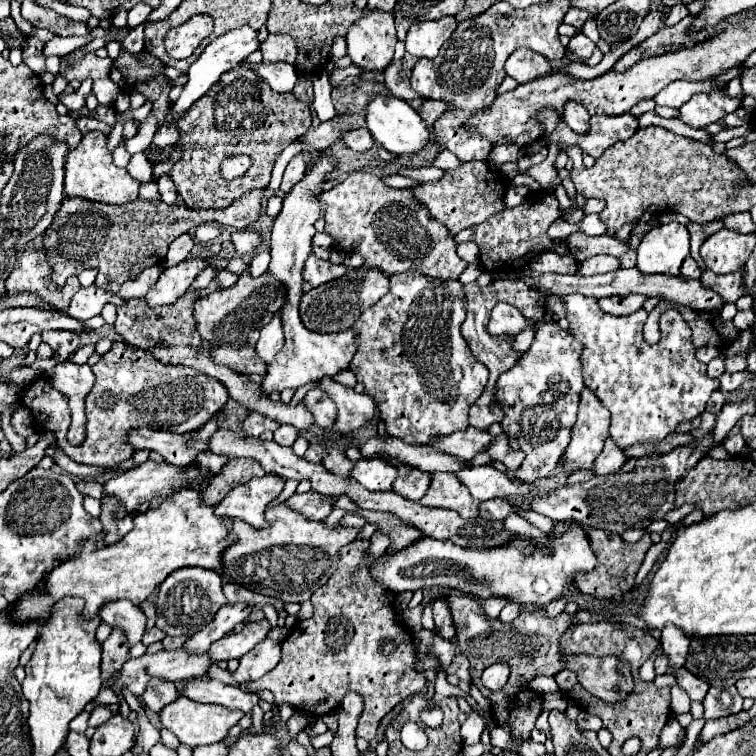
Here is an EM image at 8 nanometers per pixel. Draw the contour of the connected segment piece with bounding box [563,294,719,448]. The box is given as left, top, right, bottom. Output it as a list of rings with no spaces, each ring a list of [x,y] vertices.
[[[569,294],[563,296],[563,300],[567,304],[567,320],[571,324],[571,334],[583,344],[581,362],[585,386],[595,392],[601,404],[605,404],[605,408],[611,412],[611,438],[617,446],[627,448],[643,442],[657,444],[667,434],[671,434],[679,422],[689,422],[691,418],[703,414],[709,396],[719,390],[719,380],[709,378],[705,372],[707,366],[695,358],[695,346],[691,344],[691,328],[677,310],[669,308],[661,314],[661,340],[655,346],[649,346],[643,340],[643,324],[647,320],[647,312],[643,308],[627,316],[611,316],[597,306],[595,298]]]

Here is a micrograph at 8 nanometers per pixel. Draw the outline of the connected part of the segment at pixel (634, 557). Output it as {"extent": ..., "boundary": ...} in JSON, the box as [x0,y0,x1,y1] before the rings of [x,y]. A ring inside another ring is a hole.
{"extent":[575,526,653,596],"boundary":[[[583,526],[583,528],[589,534],[591,548],[593,548],[593,552],[597,556],[597,566],[595,566],[595,570],[591,570],[587,574],[577,574],[577,578],[575,578],[577,588],[581,592],[593,594],[593,596],[621,596],[621,594],[625,594],[635,582],[635,576],[637,576],[637,570],[641,568],[645,552],[653,544],[649,534],[645,534],[635,544],[627,544],[619,534],[611,534],[611,532],[597,530],[597,528],[587,528],[587,526]]]}

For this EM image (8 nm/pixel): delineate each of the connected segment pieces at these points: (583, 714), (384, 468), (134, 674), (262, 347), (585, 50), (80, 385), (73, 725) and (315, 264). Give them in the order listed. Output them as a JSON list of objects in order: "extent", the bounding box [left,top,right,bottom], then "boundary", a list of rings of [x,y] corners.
[{"extent":[577,710,601,732],"boundary":[[[581,710],[581,712],[579,712],[577,724],[579,724],[583,730],[593,730],[593,732],[599,732],[599,730],[601,730],[601,720],[599,720],[595,714],[589,714],[587,710]]]},{"extent":[353,458,397,492],"boundary":[[[379,458],[359,460],[353,466],[353,478],[367,490],[385,492],[385,490],[391,490],[393,482],[397,478],[397,468]]]},{"extent":[103,650,211,698],"boundary":[[[161,650],[157,654],[145,654],[141,658],[129,658],[121,672],[117,672],[117,676],[109,676],[109,678],[103,678],[103,688],[113,688],[117,694],[123,694],[123,690],[129,690],[131,694],[135,694],[137,698],[143,696],[145,688],[149,686],[149,680],[153,678],[159,678],[159,680],[173,680],[173,682],[185,682],[185,680],[191,680],[191,678],[201,678],[205,676],[207,668],[209,668],[211,660],[207,654],[199,654],[199,656],[191,656],[187,654],[185,650],[173,650],[173,652],[167,652],[167,650]]]},{"extent":[255,314,283,364],"boundary":[[[275,314],[275,318],[261,328],[261,336],[255,346],[255,354],[259,360],[265,360],[267,364],[273,362],[273,356],[281,350],[283,346],[283,328],[281,328],[281,318]]]},{"extent":[567,34,595,58],"boundary":[[[575,34],[571,40],[569,40],[569,46],[567,50],[571,54],[575,54],[577,58],[589,58],[595,50],[595,42],[591,42],[585,34]]]},{"extent":[51,362,95,444],"boundary":[[[61,362],[55,366],[51,382],[57,390],[67,396],[67,404],[71,410],[71,428],[69,428],[69,442],[81,444],[85,438],[85,396],[91,392],[95,384],[95,376],[89,364],[75,364],[75,362]]]},{"extent":[69,710,90,733],"boundary":[[[83,710],[69,724],[69,729],[78,733],[84,733],[88,728],[88,719],[90,714]]]},{"extent":[307,254,345,288],"boundary":[[[311,254],[307,258],[307,282],[315,288],[319,284],[331,282],[339,276],[345,274],[345,266],[343,264],[333,264],[333,262],[325,262],[321,258],[317,258],[315,254]]]}]

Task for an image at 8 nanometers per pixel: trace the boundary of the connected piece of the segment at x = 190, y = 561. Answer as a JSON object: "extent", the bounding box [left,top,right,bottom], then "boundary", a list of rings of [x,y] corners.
{"extent":[7,488,235,624],"boundary":[[[183,488],[177,490],[173,495],[166,498],[159,506],[149,508],[143,514],[135,514],[133,522],[135,528],[123,536],[119,542],[115,544],[105,544],[105,532],[99,532],[97,536],[91,536],[85,540],[83,550],[77,552],[73,558],[61,562],[57,568],[53,568],[43,584],[43,590],[35,588],[31,592],[27,592],[25,596],[19,596],[7,610],[7,616],[13,624],[29,624],[29,622],[39,622],[45,624],[49,620],[49,616],[53,614],[53,608],[59,600],[67,598],[67,596],[77,596],[85,600],[85,606],[81,610],[83,618],[97,618],[101,608],[105,604],[109,604],[111,600],[131,600],[135,606],[139,606],[173,570],[183,568],[183,566],[201,566],[201,568],[209,568],[209,570],[217,570],[221,572],[221,552],[235,540],[233,532],[231,532],[231,518],[225,516],[215,516],[213,514],[213,506],[205,506],[201,502],[201,490],[193,490],[193,488]]]}

